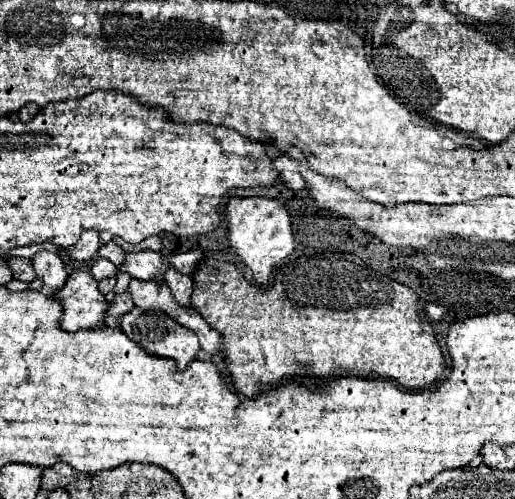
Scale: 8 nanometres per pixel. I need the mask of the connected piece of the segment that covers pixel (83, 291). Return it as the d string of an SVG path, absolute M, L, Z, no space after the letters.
M71 270L65 286L53 298L63 306L61 330L97 328L107 316L107 302L97 290L97 280L87 270Z

